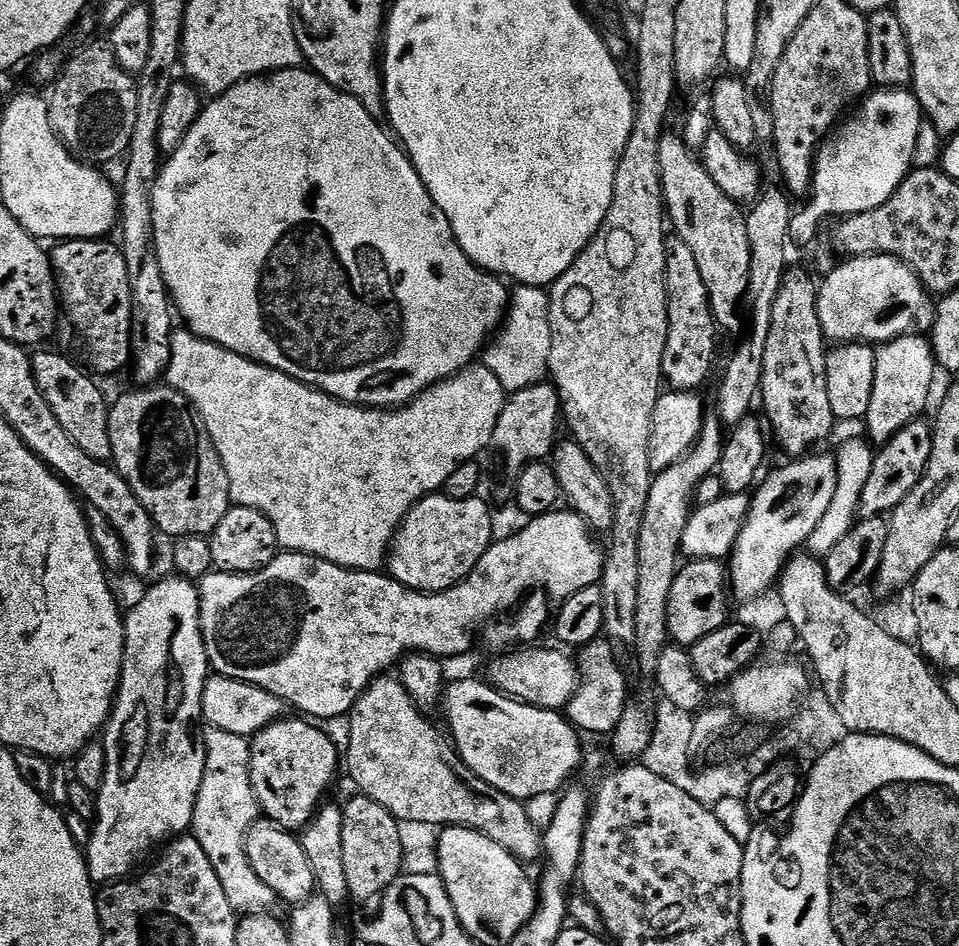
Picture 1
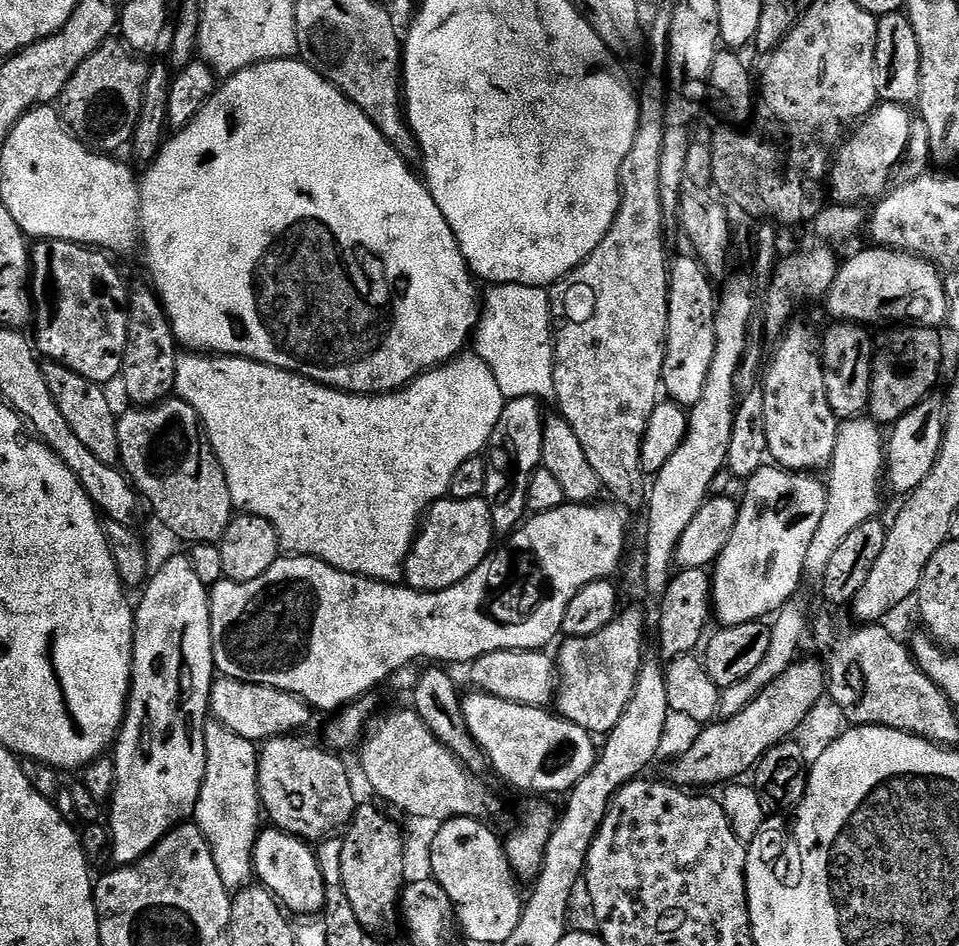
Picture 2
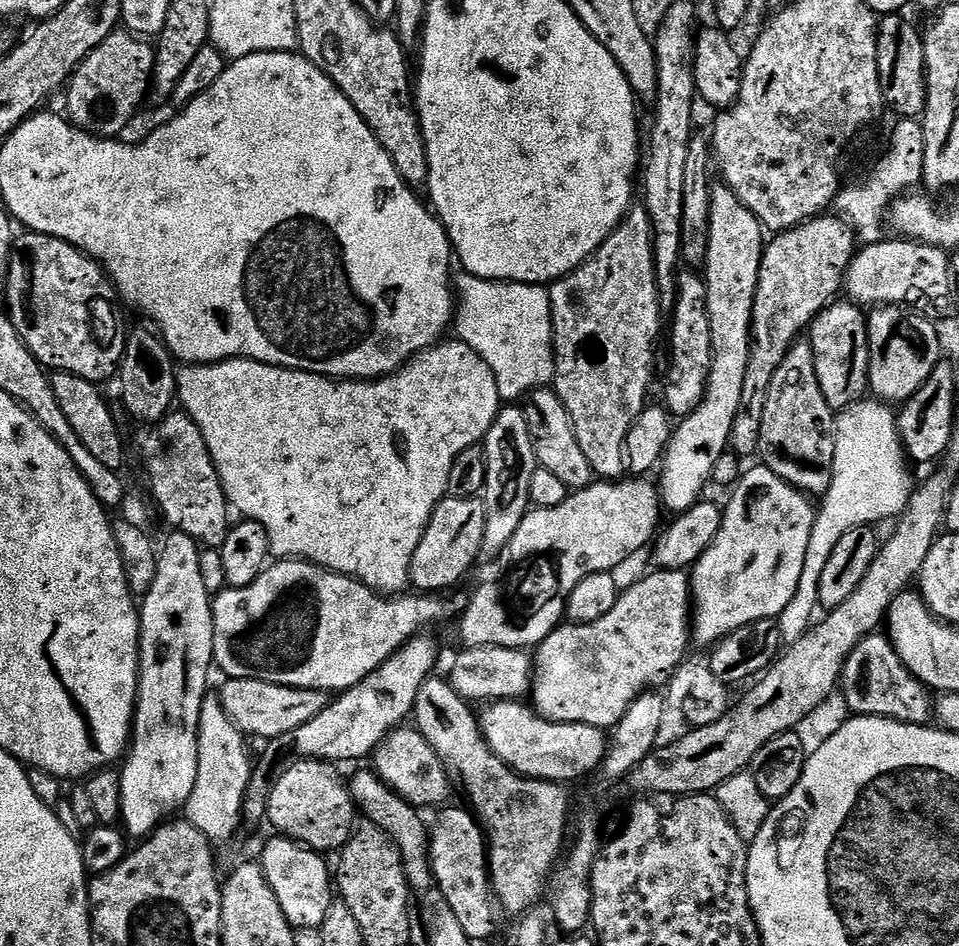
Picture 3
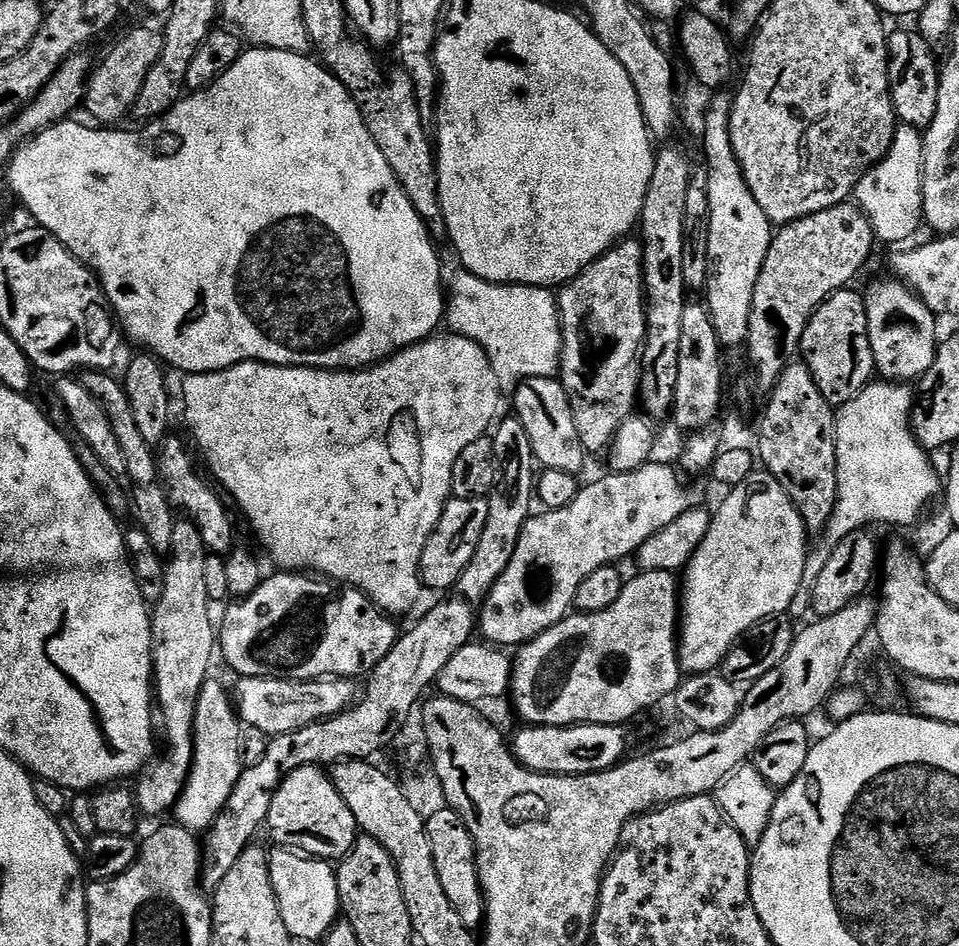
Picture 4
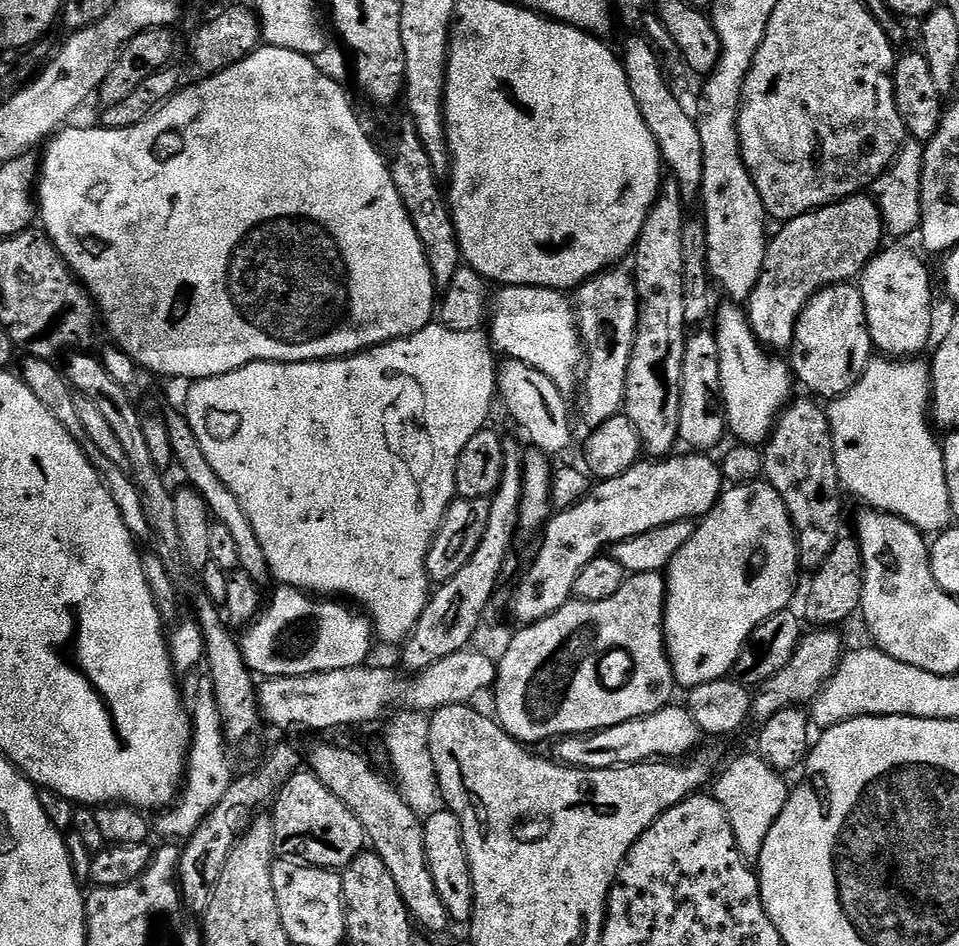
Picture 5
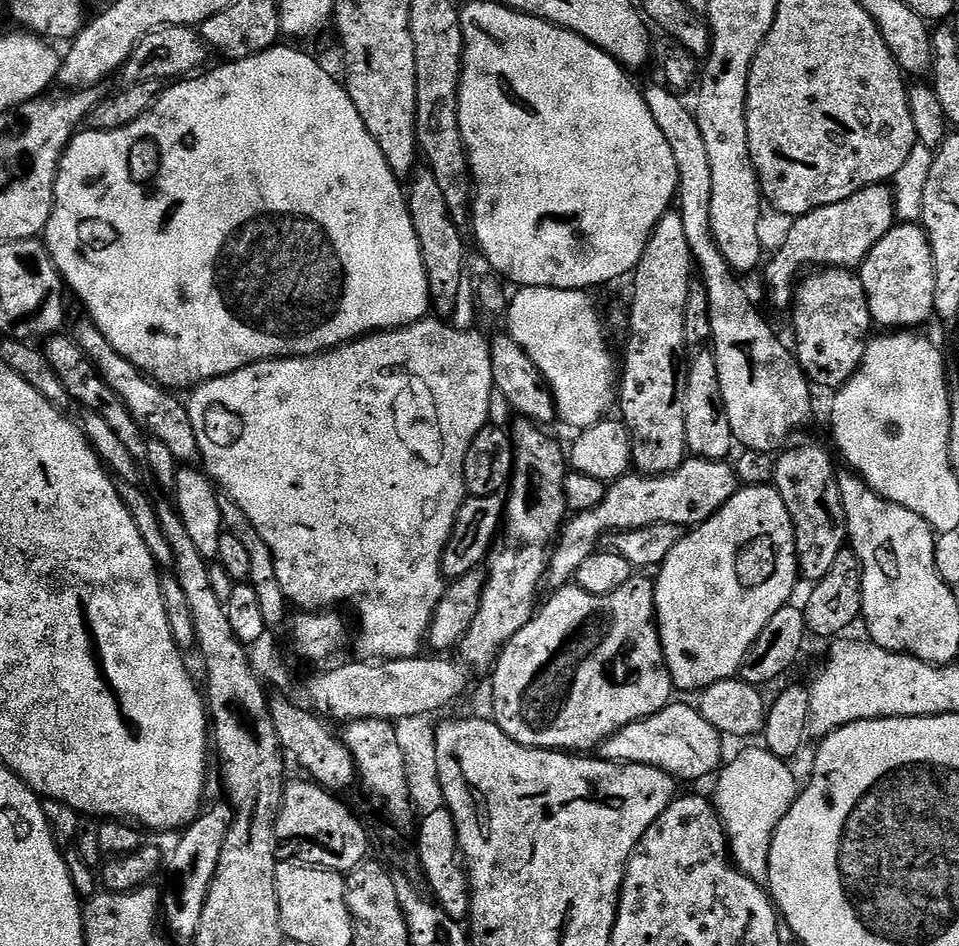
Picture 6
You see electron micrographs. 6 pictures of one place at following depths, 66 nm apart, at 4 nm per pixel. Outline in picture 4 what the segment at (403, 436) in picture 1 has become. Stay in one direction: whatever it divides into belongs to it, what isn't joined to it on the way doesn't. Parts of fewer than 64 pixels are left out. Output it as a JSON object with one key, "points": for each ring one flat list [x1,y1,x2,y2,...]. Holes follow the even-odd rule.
{"points":[[433,334,427,340,403,348,401,352,394,353,387,360,381,360,370,368,287,368,284,364,262,364,247,360,245,364,235,364,217,372,197,372,189,375,184,384,184,416,188,419,189,430,192,431,191,439,194,444,196,439,195,447,198,452,200,447,199,455,202,460,204,455,204,460,208,463,207,471,216,475,215,483,236,499,237,506,252,523,257,538,264,543,265,550,277,564,275,567,290,572,315,574,337,585,357,588,393,618,400,618,403,612,410,611,420,600,422,550,452,496,454,462,458,462,458,454,462,454,462,450,466,450,470,442,482,438,493,427,502,399,494,366,490,366,490,358,477,340,455,334,440,335]]}

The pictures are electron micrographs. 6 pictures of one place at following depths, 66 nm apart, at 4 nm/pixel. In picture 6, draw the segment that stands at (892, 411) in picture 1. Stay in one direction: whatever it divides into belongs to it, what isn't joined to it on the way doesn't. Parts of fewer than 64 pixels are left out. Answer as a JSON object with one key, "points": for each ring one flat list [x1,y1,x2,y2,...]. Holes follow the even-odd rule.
{"points":[[897,222,893,228,870,250,858,275,866,290,866,302,873,325,884,330,916,330,928,319,933,319,934,306,934,254,923,227,919,223]]}

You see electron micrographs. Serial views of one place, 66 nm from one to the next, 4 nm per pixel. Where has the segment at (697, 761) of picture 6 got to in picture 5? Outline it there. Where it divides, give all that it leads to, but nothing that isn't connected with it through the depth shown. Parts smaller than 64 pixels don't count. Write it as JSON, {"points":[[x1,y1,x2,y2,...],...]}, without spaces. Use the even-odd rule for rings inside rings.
{"points":[[669,706,601,732,589,732,587,736,565,736,555,745,555,759,570,768,617,768,623,764,642,764,646,760,687,757,697,751,702,733,687,707,676,707]]}

